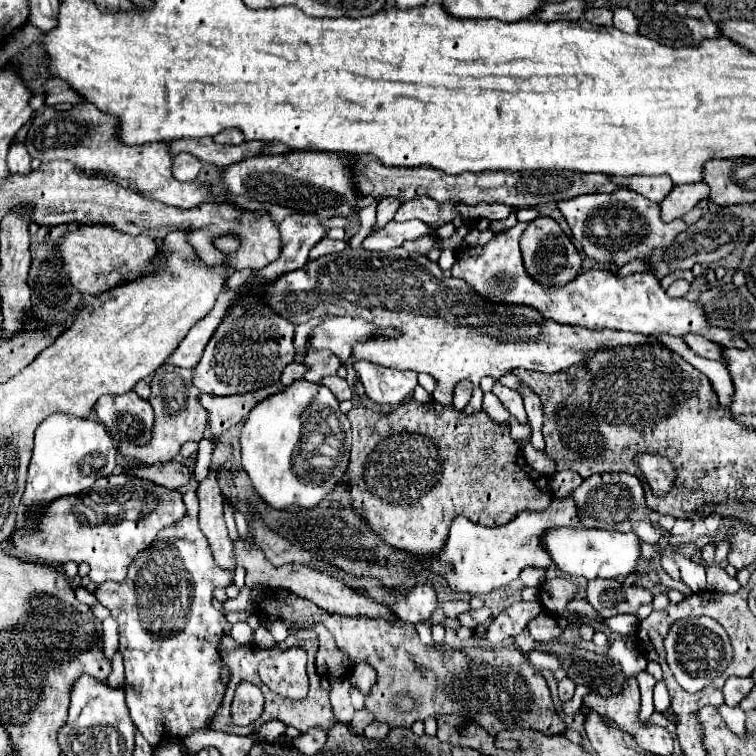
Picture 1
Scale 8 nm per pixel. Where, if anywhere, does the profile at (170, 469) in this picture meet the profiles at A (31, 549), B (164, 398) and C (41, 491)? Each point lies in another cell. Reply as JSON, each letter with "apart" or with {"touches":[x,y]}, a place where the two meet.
{"A":{"touches":[155,483]},"B":{"touches":[153,464]},"C":"apart"}

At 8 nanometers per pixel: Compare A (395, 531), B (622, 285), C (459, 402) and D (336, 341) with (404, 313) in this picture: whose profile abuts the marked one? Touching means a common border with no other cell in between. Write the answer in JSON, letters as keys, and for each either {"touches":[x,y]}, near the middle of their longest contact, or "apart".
{"A":{"touches":[440,403]},"B":{"touches":[568,323]},"C":{"touches":[455,384]},"D":{"touches":[358,317]}}

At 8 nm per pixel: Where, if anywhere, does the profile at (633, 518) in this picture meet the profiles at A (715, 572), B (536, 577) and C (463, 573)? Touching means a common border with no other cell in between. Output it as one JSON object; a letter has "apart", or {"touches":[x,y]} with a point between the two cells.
{"A":"apart","B":"apart","C":{"touches":[576,508]}}

